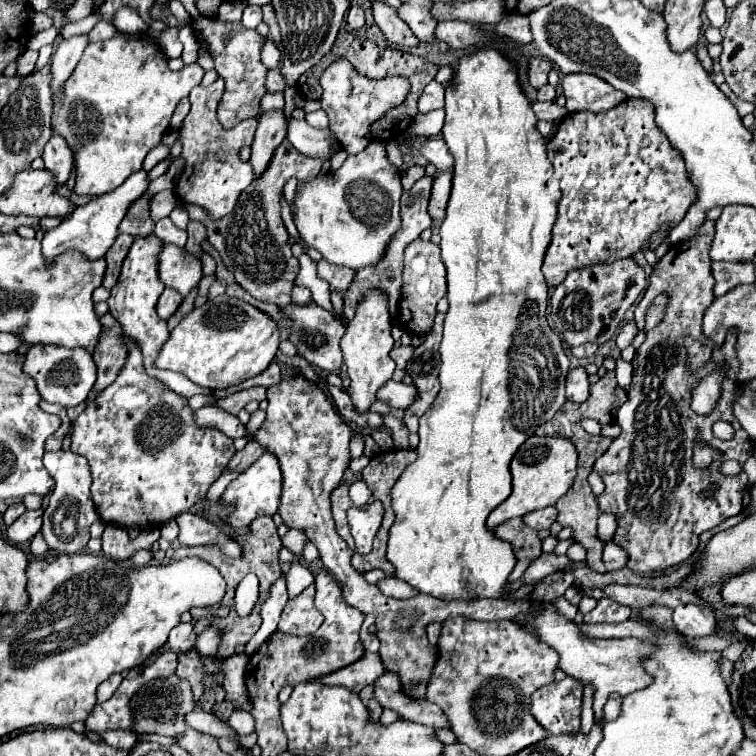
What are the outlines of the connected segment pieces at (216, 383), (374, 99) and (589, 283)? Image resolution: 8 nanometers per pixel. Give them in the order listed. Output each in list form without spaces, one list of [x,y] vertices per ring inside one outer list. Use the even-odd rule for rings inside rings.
[[[220,295],[206,301],[202,307],[196,307],[180,321],[164,343],[156,367],[178,371],[192,383],[218,391],[240,385],[266,371],[278,349],[280,329],[268,313],[242,299]]]
[[[340,59],[334,61],[320,77],[320,85],[324,89],[322,93],[322,109],[328,113],[330,129],[340,139],[342,147],[356,155],[370,143],[370,125],[380,119],[388,109],[400,105],[404,97],[408,95],[410,83],[404,77],[388,77],[388,79],[368,79],[360,75],[348,61]]]
[[[632,257],[606,265],[588,265],[584,269],[572,269],[550,297],[550,315],[554,319],[554,327],[558,333],[562,333],[564,341],[570,347],[588,341],[602,345],[614,337],[616,327],[624,319],[626,309],[632,305],[632,301],[638,299],[644,287],[646,273]]]

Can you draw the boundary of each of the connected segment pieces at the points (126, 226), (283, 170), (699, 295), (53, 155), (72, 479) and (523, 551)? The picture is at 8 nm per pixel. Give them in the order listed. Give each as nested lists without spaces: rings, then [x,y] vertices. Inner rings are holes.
[[[140,197],[128,207],[120,223],[120,233],[128,233],[134,237],[146,237],[154,231],[154,221],[150,219],[150,213],[148,213],[148,203],[150,203],[150,197]]]
[[[282,141],[280,147],[276,147],[272,161],[268,163],[268,169],[258,179],[254,179],[248,189],[244,189],[244,193],[240,193],[236,209],[228,213],[228,217],[222,217],[222,221],[212,221],[212,217],[208,217],[208,211],[202,211],[198,205],[188,205],[184,201],[178,201],[178,205],[184,205],[192,221],[206,225],[208,241],[216,247],[226,269],[232,271],[236,283],[242,289],[246,289],[258,301],[284,307],[292,303],[292,287],[300,265],[290,251],[290,237],[280,217],[282,189],[292,177],[296,177],[298,181],[312,181],[320,169],[320,157],[304,157],[302,153],[292,149],[290,141]]]
[[[708,219],[708,221],[704,221],[704,225],[700,227],[696,237],[692,237],[682,247],[672,245],[670,251],[656,263],[654,271],[650,275],[650,285],[648,285],[642,301],[634,309],[636,325],[640,329],[644,327],[646,305],[650,305],[650,301],[660,291],[666,291],[672,297],[672,301],[670,301],[670,305],[666,309],[664,321],[656,329],[646,331],[646,341],[636,349],[636,357],[632,359],[634,379],[632,379],[632,385],[628,387],[628,401],[618,409],[618,415],[616,415],[616,423],[622,427],[622,433],[612,441],[608,451],[602,457],[598,457],[596,463],[594,463],[594,471],[602,477],[602,481],[606,485],[604,493],[598,497],[598,505],[600,505],[600,509],[604,513],[614,513],[616,517],[620,517],[618,519],[618,529],[616,529],[616,535],[614,535],[614,543],[618,543],[622,549],[628,551],[628,565],[626,567],[630,571],[634,571],[634,573],[664,571],[664,569],[670,569],[670,567],[676,567],[676,565],[684,563],[696,551],[698,535],[702,531],[708,531],[708,529],[720,525],[724,519],[728,519],[732,515],[738,515],[750,503],[750,499],[746,499],[746,495],[748,495],[748,477],[746,477],[744,471],[738,473],[738,475],[722,475],[718,471],[718,461],[714,463],[712,471],[700,471],[700,469],[692,467],[692,445],[694,445],[694,437],[696,437],[696,433],[694,433],[696,427],[702,431],[700,435],[702,435],[704,443],[720,449],[724,453],[722,461],[734,459],[740,465],[744,465],[748,461],[748,457],[754,453],[752,439],[748,437],[748,433],[744,433],[744,429],[740,429],[740,423],[736,421],[736,417],[732,413],[732,401],[736,399],[736,389],[738,389],[738,379],[734,375],[734,361],[738,359],[736,357],[736,329],[728,331],[726,343],[722,347],[718,347],[712,341],[704,339],[704,333],[702,333],[702,315],[714,301],[714,293],[712,293],[714,277],[712,277],[712,269],[710,269],[712,259],[708,255],[712,239],[714,239],[714,221]],[[684,337],[692,337],[692,339],[696,339],[702,345],[712,349],[712,357],[710,357],[706,369],[702,369],[702,367],[698,371],[690,369],[688,351],[684,347]],[[720,361],[726,361],[732,367],[732,375],[730,375],[732,381],[726,379],[726,383],[724,383],[722,405],[716,407],[716,417],[696,417],[696,413],[690,409],[690,389],[694,387],[694,383],[698,383],[702,379],[700,375],[708,375]],[[718,419],[730,421],[734,425],[734,429],[736,429],[734,439],[720,441],[720,439],[714,437],[712,425]],[[710,483],[716,483],[718,489],[716,489],[716,493],[712,497],[704,499],[700,493],[704,489],[708,489]]]
[[[54,133],[44,147],[42,159],[44,159],[46,169],[54,173],[56,181],[60,181],[60,183],[68,181],[68,175],[72,169],[72,151],[68,151],[66,139],[62,139],[58,133]]]
[[[54,451],[54,453],[44,455],[44,467],[56,481],[56,489],[44,511],[44,523],[42,523],[40,533],[52,551],[68,553],[68,555],[80,553],[80,551],[84,551],[84,547],[90,539],[90,533],[88,533],[90,525],[98,519],[96,507],[94,507],[92,495],[90,495],[92,477],[90,477],[88,461],[86,461],[86,457],[80,457],[78,453]]]
[[[514,517],[514,519],[508,519],[502,525],[498,525],[496,527],[496,537],[508,541],[514,547],[518,563],[516,563],[516,569],[512,571],[512,577],[508,577],[508,579],[518,581],[522,577],[522,573],[526,571],[526,567],[534,559],[540,557],[540,553],[542,553],[540,539],[538,539],[534,529],[524,525],[522,517]]]

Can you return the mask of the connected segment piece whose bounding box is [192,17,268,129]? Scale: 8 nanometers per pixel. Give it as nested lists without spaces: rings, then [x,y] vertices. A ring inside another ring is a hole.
[[[202,17],[198,21],[192,21],[196,39],[206,43],[216,71],[226,81],[226,91],[222,101],[218,103],[218,121],[224,129],[232,129],[244,119],[256,117],[256,109],[260,109],[260,97],[266,93],[266,73],[268,67],[260,61],[260,51],[264,45],[264,37],[258,31],[244,29],[240,23],[220,23],[212,21],[210,17]]]

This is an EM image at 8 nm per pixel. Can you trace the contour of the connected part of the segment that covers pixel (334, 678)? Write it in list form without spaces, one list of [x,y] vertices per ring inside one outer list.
[[[364,653],[360,657],[360,661],[334,671],[326,677],[320,677],[320,681],[324,685],[342,685],[354,693],[360,693],[366,685],[374,683],[376,677],[380,677],[384,673],[384,663],[380,663],[380,653]]]

